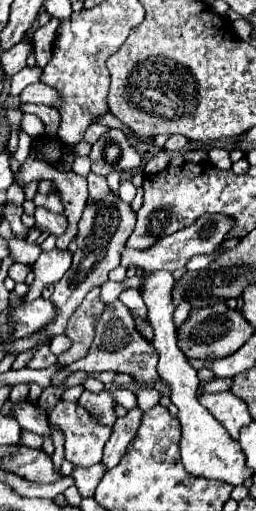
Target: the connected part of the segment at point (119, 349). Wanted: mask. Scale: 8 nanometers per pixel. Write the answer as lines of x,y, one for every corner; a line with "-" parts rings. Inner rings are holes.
115,300
115,302
105,304
105,310
99,316
99,322
95,324
95,338
93,338
93,344
87,356
81,358
79,362
65,366
63,372
53,374
51,386
61,386
67,380
67,376
77,370
81,372
121,372
121,374
133,376
141,384
151,384
151,382
159,382
157,360
159,358
157,358
153,344
141,338
141,334
135,330
131,310
121,300

